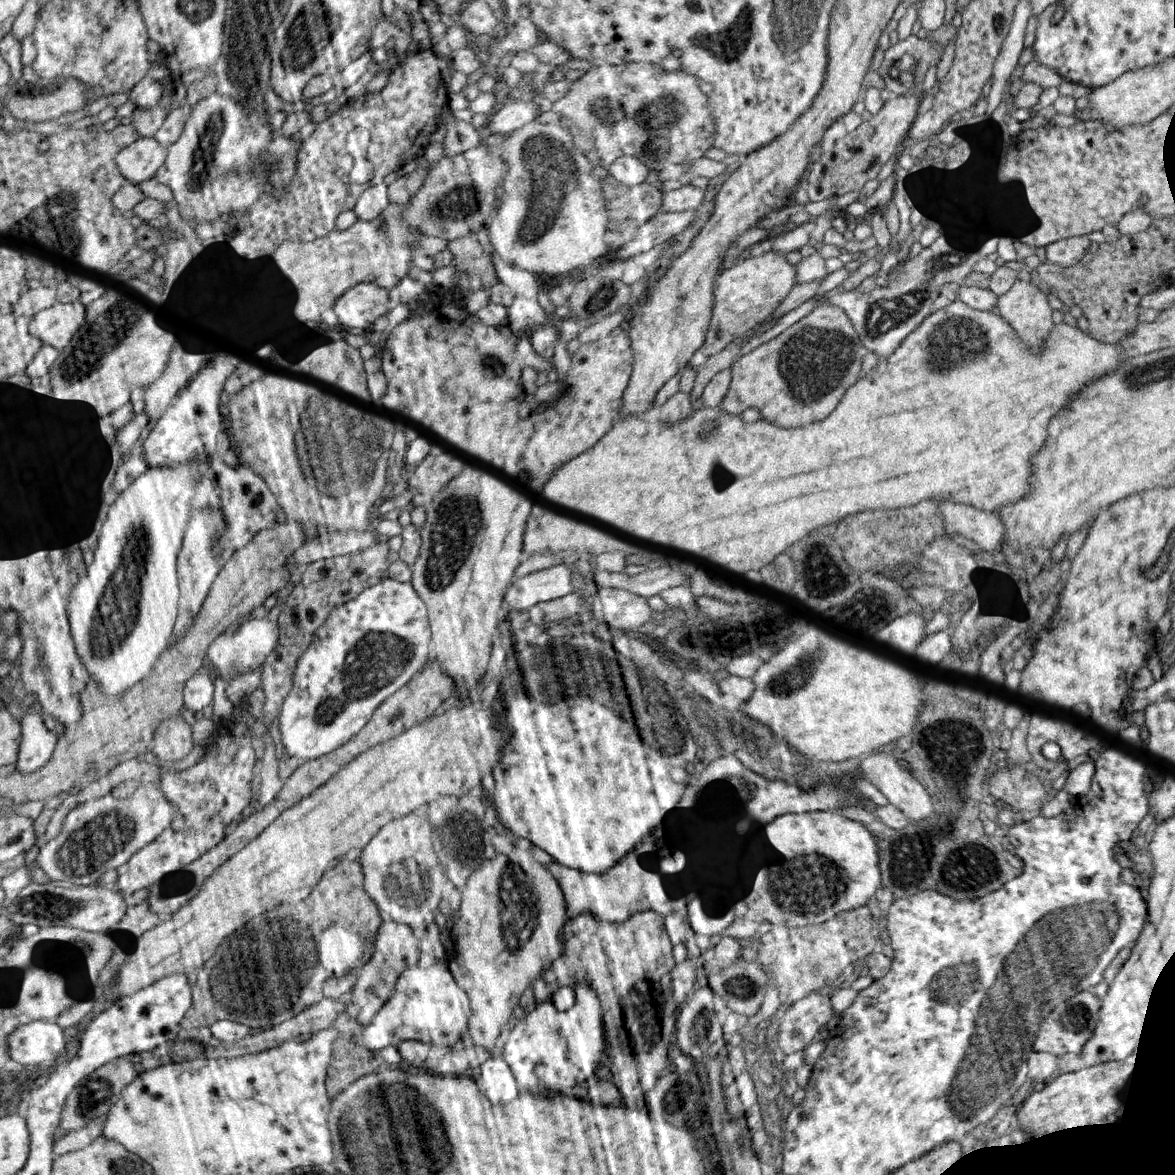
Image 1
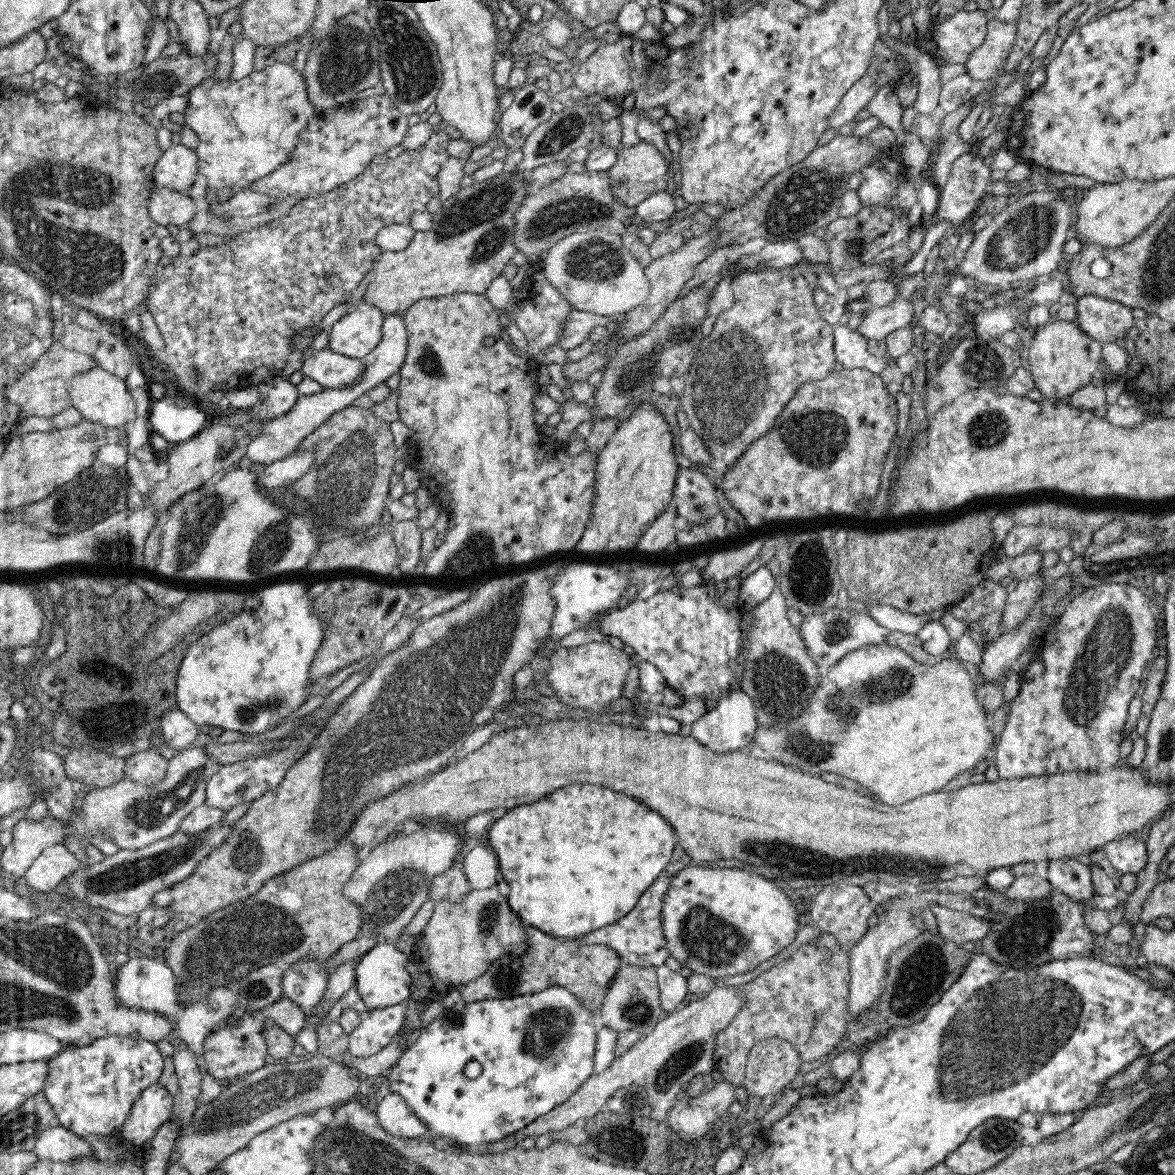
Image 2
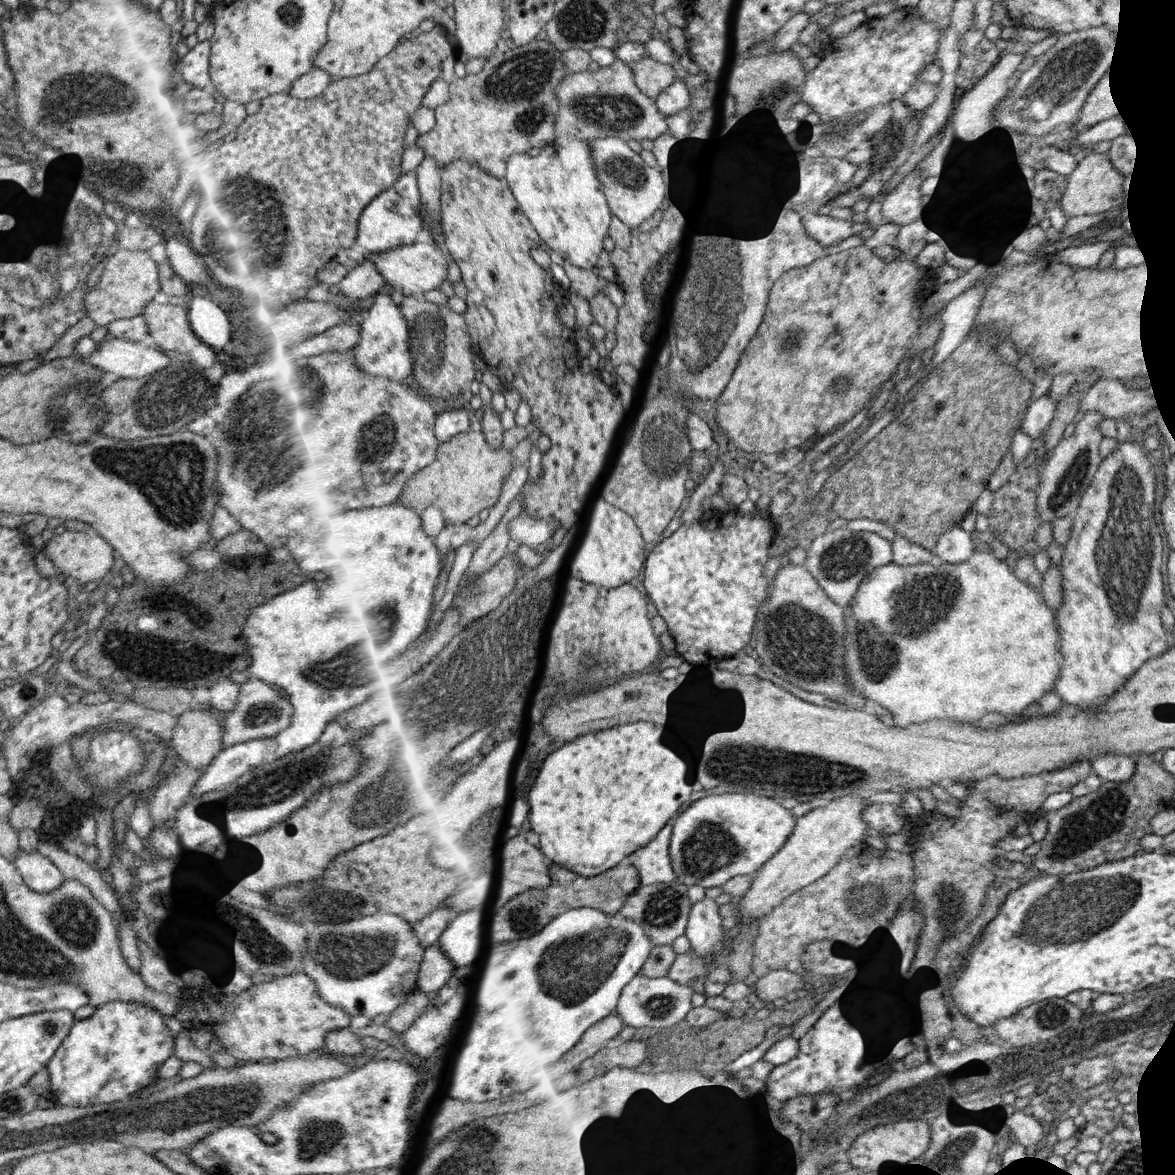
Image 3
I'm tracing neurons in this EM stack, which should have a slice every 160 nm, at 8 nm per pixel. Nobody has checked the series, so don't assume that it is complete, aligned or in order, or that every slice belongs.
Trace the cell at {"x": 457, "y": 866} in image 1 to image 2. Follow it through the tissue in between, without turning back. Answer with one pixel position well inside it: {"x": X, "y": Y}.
{"x": 451, "y": 886}

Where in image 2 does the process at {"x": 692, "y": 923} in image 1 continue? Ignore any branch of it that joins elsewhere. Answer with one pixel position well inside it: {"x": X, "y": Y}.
{"x": 673, "y": 987}

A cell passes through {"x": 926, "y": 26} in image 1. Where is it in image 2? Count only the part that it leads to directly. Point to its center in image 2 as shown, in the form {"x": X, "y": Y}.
{"x": 986, "y": 61}

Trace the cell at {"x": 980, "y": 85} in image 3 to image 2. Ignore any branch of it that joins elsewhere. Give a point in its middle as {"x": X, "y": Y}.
{"x": 876, "y": 324}

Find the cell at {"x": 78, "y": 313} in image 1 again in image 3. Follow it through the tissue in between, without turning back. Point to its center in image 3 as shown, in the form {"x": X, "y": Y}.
{"x": 169, "y": 324}

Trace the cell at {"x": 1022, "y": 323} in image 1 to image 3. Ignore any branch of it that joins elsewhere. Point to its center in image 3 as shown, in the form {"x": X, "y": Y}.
{"x": 1093, "y": 189}

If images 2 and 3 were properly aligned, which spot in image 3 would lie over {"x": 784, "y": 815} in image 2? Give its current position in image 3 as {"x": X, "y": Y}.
{"x": 803, "y": 738}

